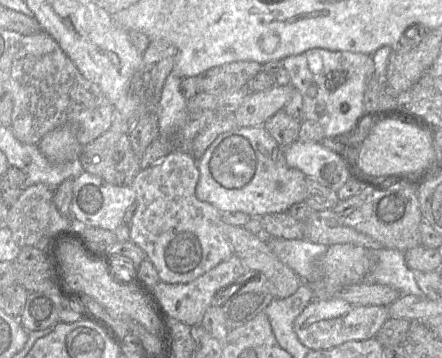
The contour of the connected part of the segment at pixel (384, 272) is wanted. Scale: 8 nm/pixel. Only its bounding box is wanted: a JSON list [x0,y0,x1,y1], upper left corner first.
[361,248,425,297]

